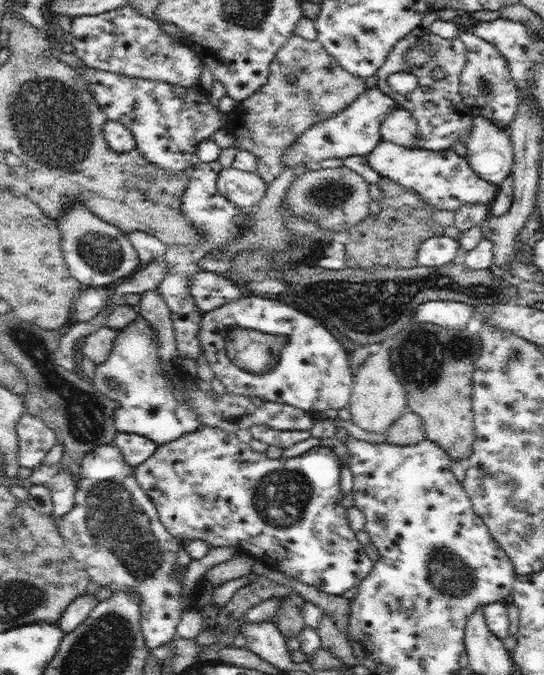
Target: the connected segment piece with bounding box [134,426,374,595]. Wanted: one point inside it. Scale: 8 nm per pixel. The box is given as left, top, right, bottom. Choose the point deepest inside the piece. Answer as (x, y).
(207, 485)

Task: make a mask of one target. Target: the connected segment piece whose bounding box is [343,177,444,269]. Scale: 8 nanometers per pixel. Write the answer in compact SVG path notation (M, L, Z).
M382 177L379 181L382 200L379 203L382 208L378 213L368 215L362 222L350 228L348 239L344 242L346 265L348 267L368 268L374 265L382 265L392 268L412 268L417 265L417 253L420 246L428 239L439 237L443 234L444 226L433 218L434 206L426 204L414 191L408 191L393 181Z

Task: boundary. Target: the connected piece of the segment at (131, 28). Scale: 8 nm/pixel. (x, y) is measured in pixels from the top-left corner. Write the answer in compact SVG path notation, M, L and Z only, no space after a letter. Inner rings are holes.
M128 4L97 15L73 16L71 19L71 32L66 39L86 67L183 87L200 82L203 59L182 40L168 36L156 20L138 14Z

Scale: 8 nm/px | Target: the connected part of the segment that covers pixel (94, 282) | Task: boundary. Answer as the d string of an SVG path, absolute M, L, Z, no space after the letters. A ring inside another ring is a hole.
M74 202L58 218L62 231L62 253L70 274L84 286L104 287L138 269L140 260L127 233L98 218L84 202Z

